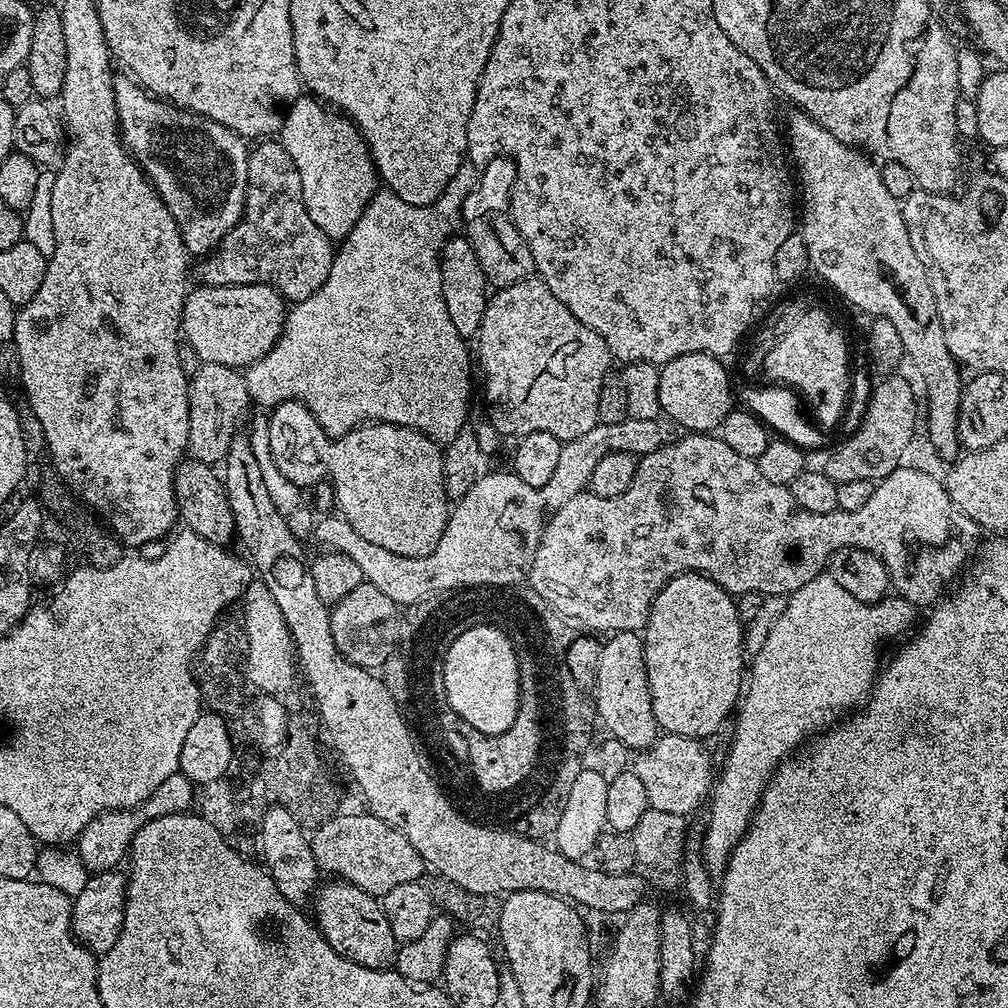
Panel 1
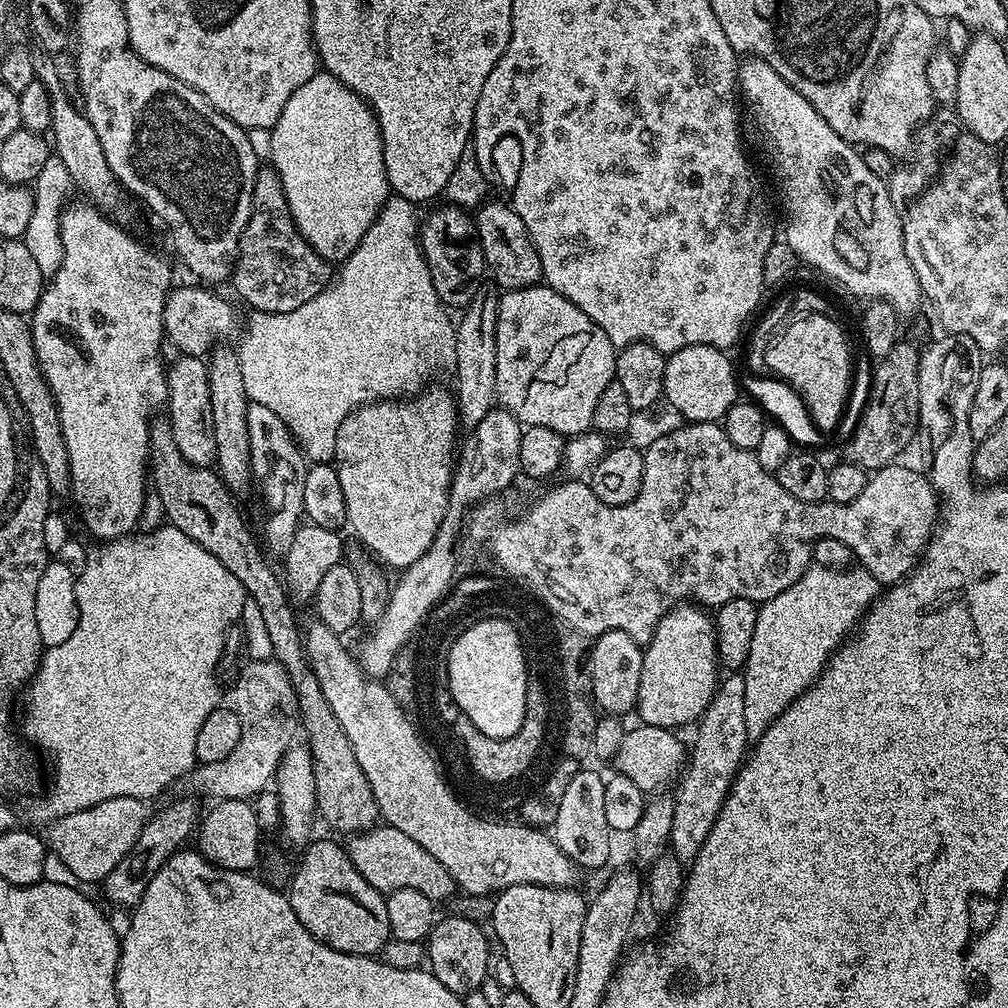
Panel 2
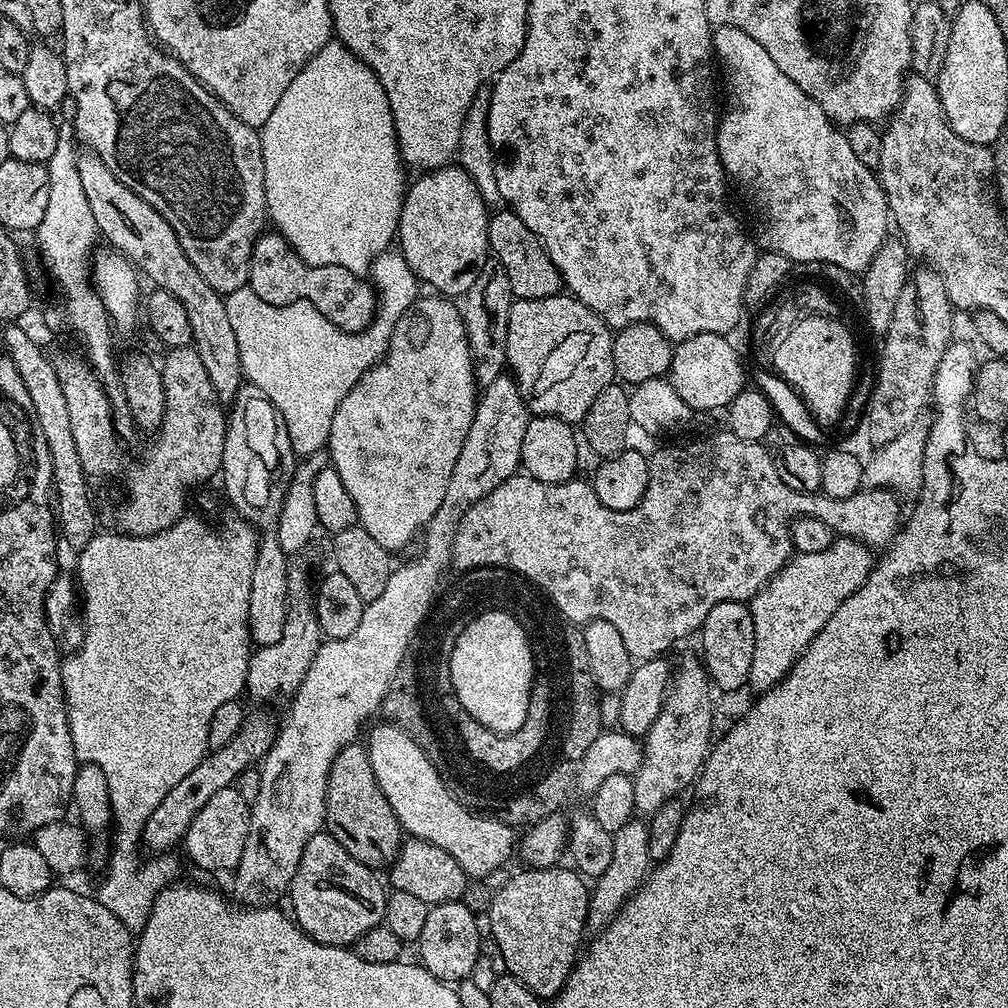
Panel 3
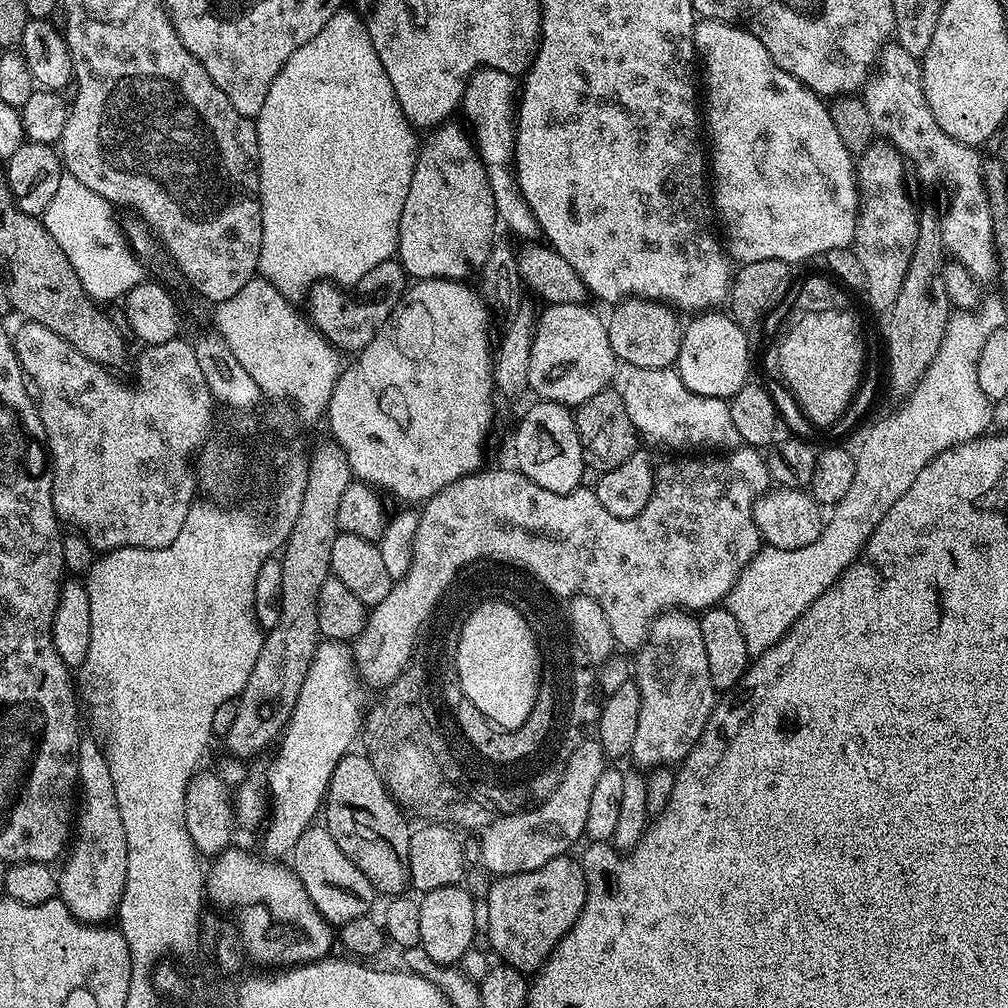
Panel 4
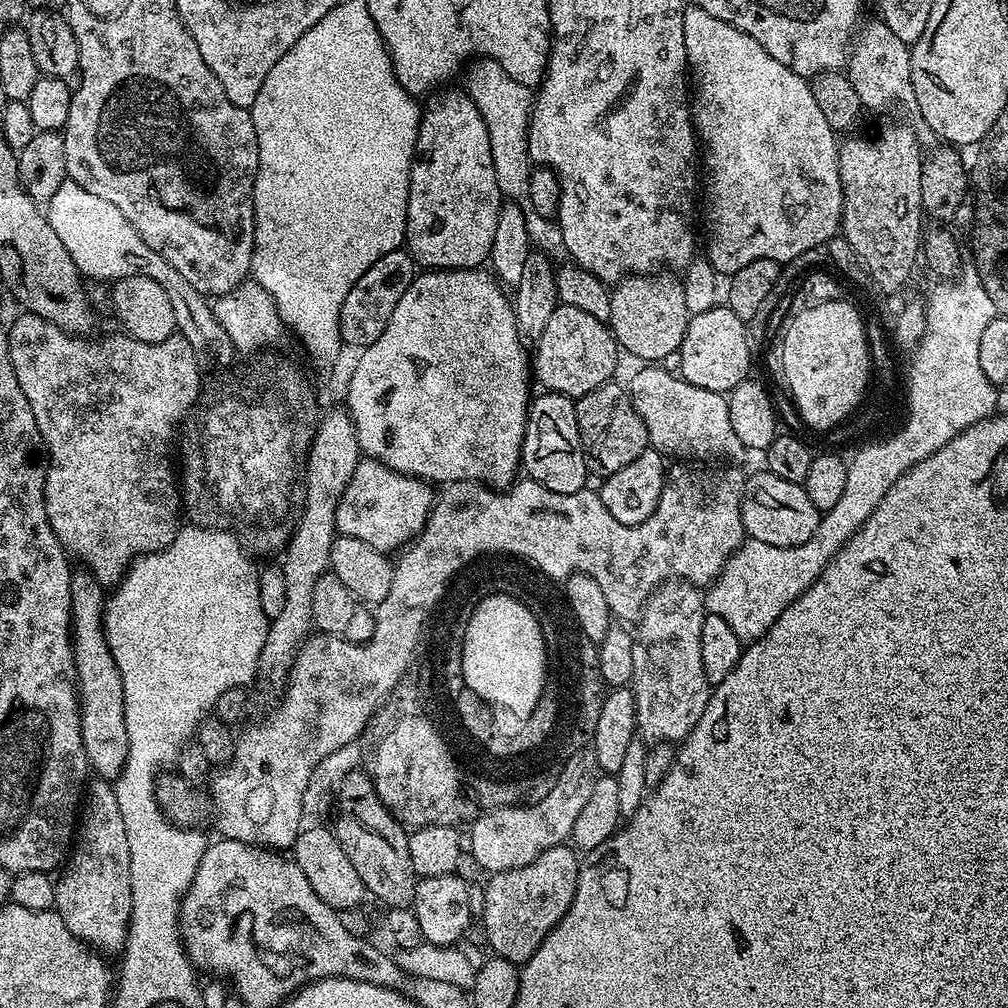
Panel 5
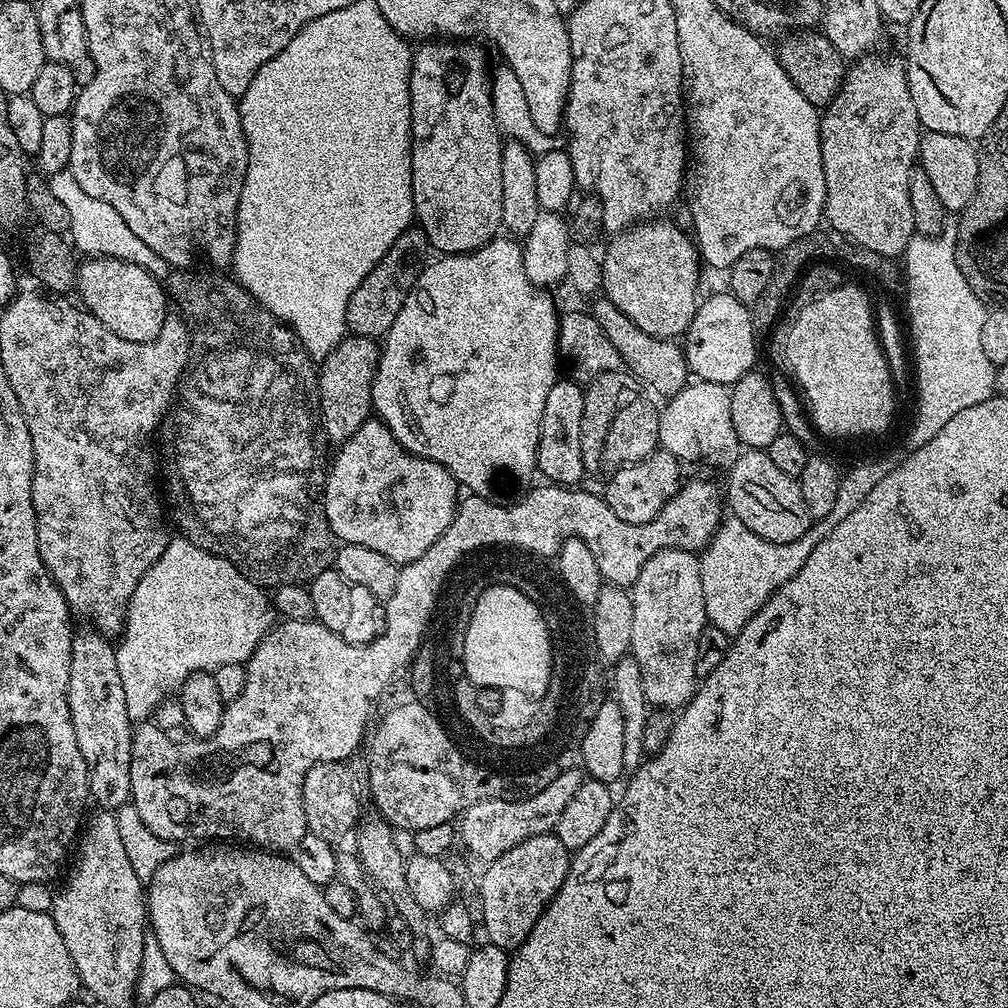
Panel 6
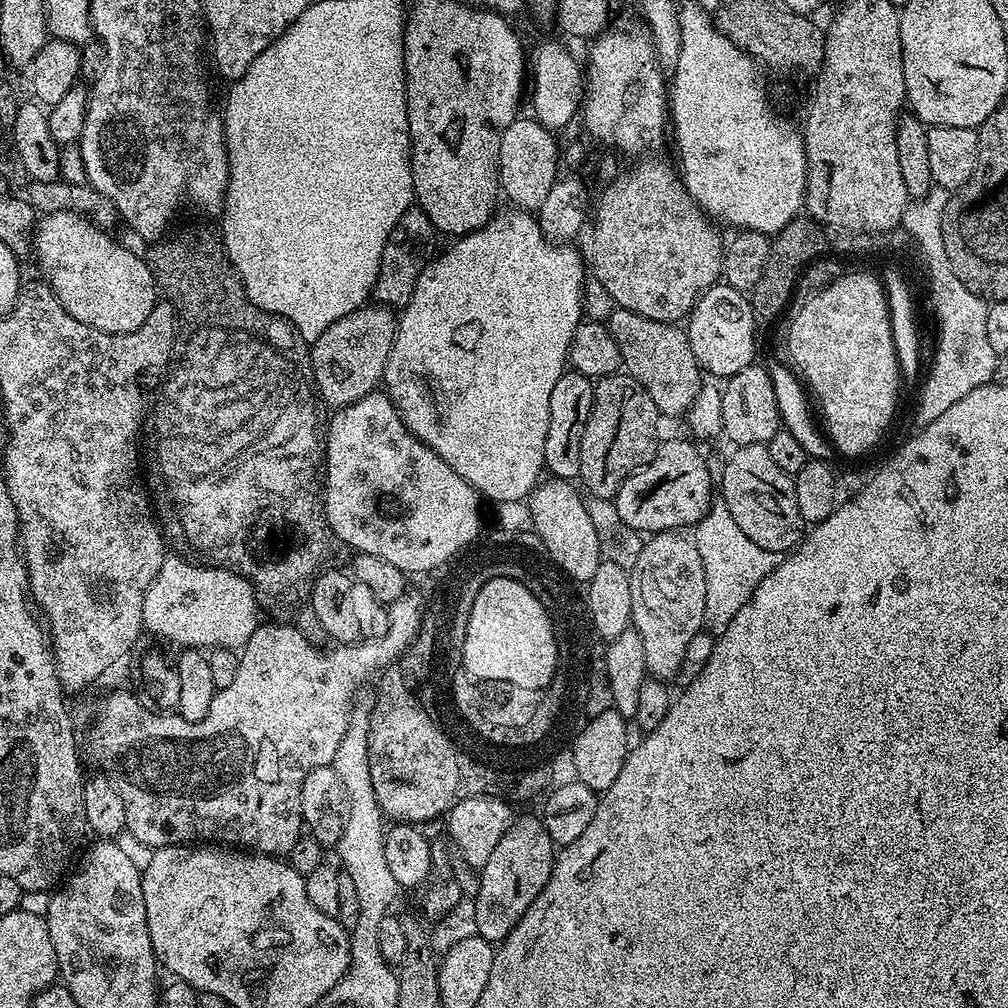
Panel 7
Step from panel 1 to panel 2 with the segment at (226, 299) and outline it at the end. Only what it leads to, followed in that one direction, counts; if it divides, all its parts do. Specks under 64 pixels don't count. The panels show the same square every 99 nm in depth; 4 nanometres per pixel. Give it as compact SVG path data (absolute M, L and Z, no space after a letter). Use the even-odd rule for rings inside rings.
M192 284L173 287L169 292L164 307L164 334L167 343L177 348L177 353L204 358L221 342L227 341L224 339L235 330L236 312L230 301L216 293L219 291Z

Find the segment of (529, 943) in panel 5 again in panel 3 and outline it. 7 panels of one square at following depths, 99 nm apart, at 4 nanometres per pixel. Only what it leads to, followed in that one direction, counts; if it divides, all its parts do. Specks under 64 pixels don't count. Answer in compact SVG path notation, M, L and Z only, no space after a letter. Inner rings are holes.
M571 867L560 868L528 868L524 872L516 872L496 892L492 905L488 908L488 928L496 939L496 948L504 959L507 975L512 976L518 982L522 982L541 1001L551 1001L562 986L568 981L568 976L576 965L582 952L580 939L586 936L588 923L588 898L589 885L581 873Z

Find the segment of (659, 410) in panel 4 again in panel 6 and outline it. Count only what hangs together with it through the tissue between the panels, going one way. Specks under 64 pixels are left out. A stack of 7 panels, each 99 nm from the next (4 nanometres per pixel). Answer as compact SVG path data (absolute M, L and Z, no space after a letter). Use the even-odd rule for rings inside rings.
M693 381L669 397L659 418L659 445L683 463L702 462L731 468L736 464L742 445L734 433L731 417L731 391L722 384Z

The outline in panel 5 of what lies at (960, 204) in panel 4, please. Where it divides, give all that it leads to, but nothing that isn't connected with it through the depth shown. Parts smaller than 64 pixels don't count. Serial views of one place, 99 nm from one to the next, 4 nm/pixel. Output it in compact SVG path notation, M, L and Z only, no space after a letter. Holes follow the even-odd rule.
M874 18L857 31L850 49L846 75L865 109L884 112L899 104L915 105L916 95L912 85L912 49L894 34L880 18Z

